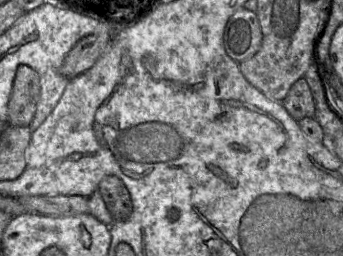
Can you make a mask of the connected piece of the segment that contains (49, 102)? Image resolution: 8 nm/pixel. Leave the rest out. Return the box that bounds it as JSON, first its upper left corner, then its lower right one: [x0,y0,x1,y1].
[28,66,70,132]

